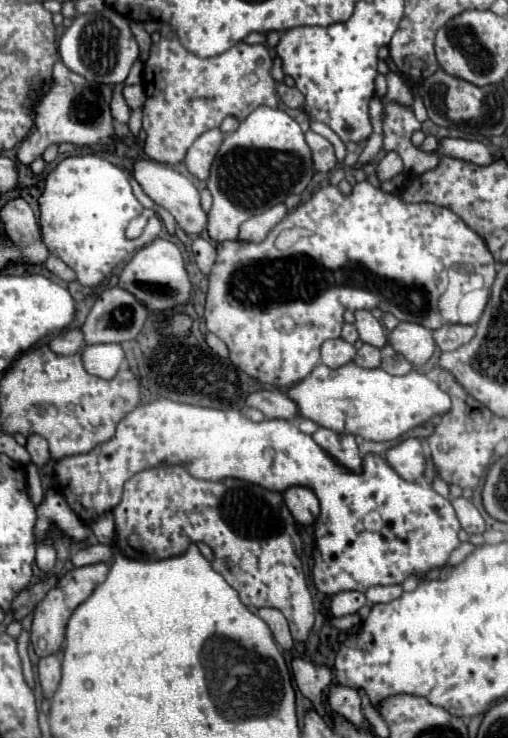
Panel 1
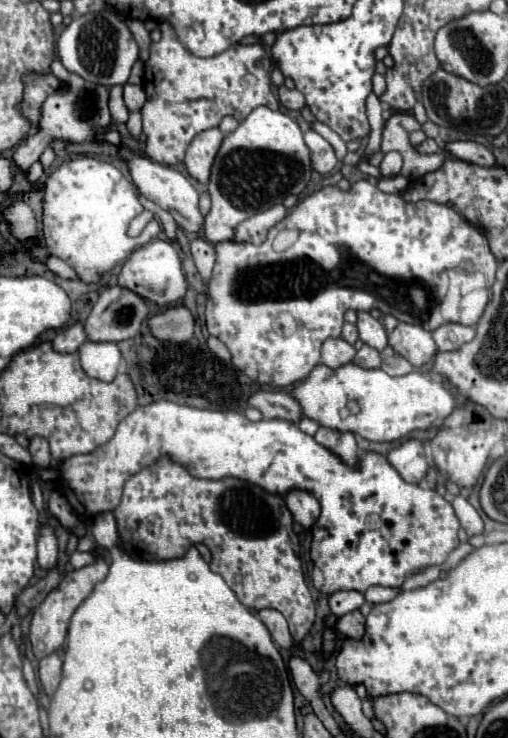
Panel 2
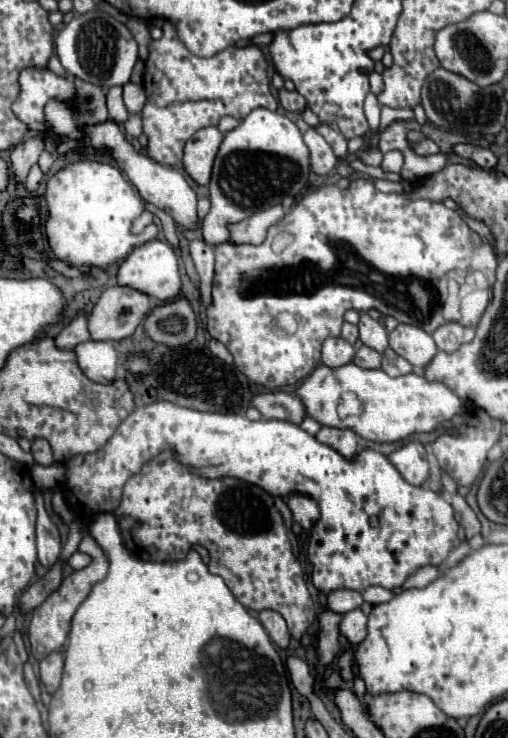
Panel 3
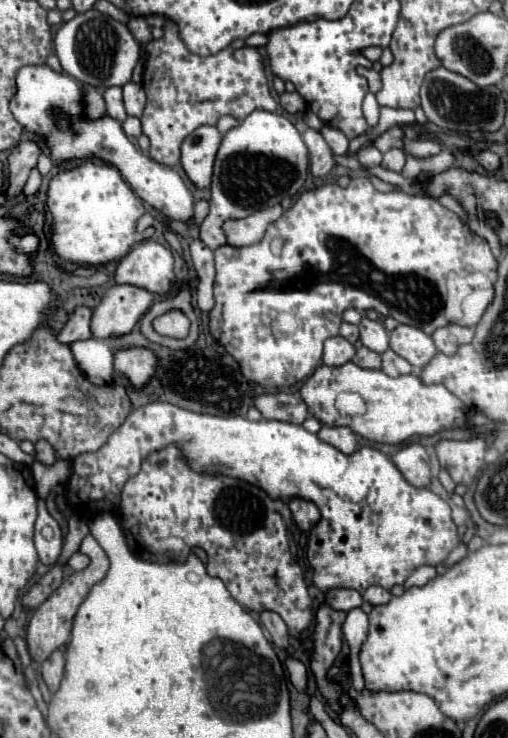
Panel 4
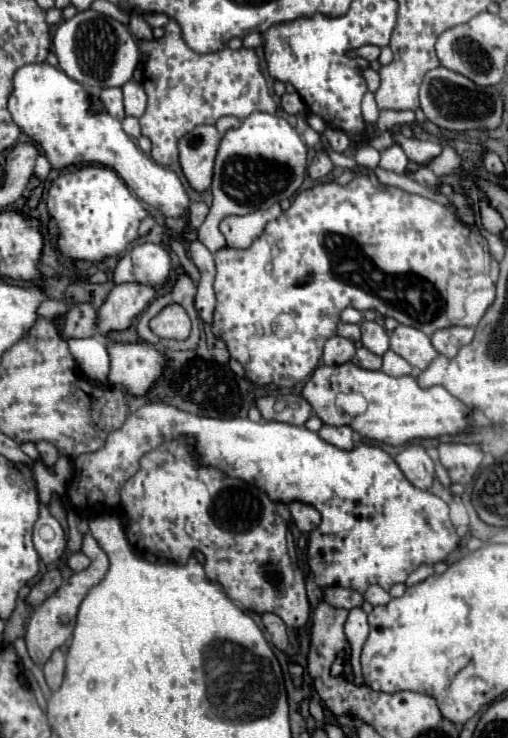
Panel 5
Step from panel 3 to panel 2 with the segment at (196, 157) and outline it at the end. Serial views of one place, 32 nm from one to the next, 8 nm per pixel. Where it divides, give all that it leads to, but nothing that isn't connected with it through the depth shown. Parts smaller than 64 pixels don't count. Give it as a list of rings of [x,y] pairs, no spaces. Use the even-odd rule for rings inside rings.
[[[218,128],[204,130],[192,140],[184,158],[184,164],[190,176],[194,176],[200,182],[206,182],[210,178],[210,168],[222,140],[224,140],[224,134]]]

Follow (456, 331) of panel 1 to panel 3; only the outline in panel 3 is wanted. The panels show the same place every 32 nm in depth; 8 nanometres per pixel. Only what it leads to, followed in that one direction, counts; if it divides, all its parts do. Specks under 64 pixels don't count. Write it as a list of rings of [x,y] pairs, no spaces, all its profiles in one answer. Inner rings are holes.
[[[444,324],[432,332],[438,350],[444,350],[444,352],[454,352],[462,344],[472,342],[474,334],[476,334],[474,328],[466,328],[462,324]]]

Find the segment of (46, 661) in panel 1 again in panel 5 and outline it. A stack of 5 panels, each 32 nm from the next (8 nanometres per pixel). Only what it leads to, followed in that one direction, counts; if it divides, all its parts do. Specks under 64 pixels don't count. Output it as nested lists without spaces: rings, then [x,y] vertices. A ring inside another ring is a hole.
[[[54,650],[52,656],[50,656],[50,660],[42,666],[46,684],[50,686],[52,692],[56,692],[56,688],[60,688],[60,684],[62,684],[62,678],[64,678],[64,662],[66,662],[66,658],[64,658],[62,650]]]

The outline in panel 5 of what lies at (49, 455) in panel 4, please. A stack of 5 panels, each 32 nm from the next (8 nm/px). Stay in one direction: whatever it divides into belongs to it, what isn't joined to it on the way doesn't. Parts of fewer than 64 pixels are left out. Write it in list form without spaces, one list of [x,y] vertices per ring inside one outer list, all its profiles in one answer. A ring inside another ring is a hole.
[[[38,442],[36,448],[38,448],[38,452],[40,452],[40,460],[42,460],[46,466],[52,466],[52,464],[58,460],[58,450],[56,450],[50,442]]]

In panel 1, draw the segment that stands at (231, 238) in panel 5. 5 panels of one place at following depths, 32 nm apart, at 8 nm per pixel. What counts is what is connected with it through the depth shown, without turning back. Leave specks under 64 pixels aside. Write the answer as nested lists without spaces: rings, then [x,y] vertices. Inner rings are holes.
[[[276,204],[276,206],[268,208],[266,212],[248,218],[240,226],[240,240],[262,242],[268,236],[268,232],[286,216],[286,212],[288,212],[288,208],[284,204]]]

